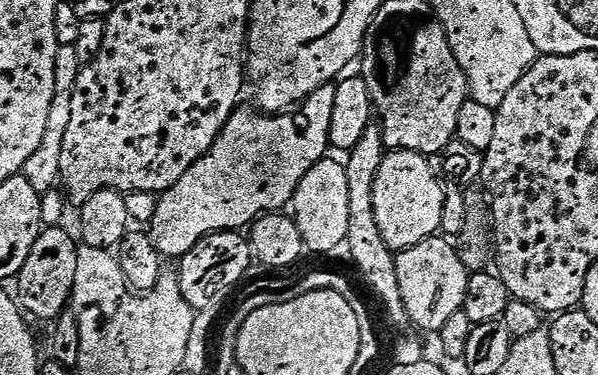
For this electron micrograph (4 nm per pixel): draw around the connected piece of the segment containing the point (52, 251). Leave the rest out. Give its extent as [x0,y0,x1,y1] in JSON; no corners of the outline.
[16,225,79,321]

